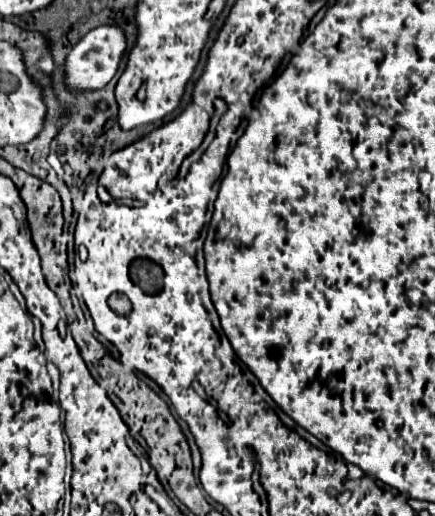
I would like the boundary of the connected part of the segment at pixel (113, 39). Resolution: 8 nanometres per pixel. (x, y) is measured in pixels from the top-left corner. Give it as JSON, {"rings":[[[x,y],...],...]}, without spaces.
{"rings":[[[99,26],[91,30],[87,36],[83,36],[77,46],[69,52],[65,62],[65,74],[67,74],[67,86],[73,90],[99,90],[103,88],[117,72],[119,62],[125,54],[127,40],[125,32],[119,26]]]}

